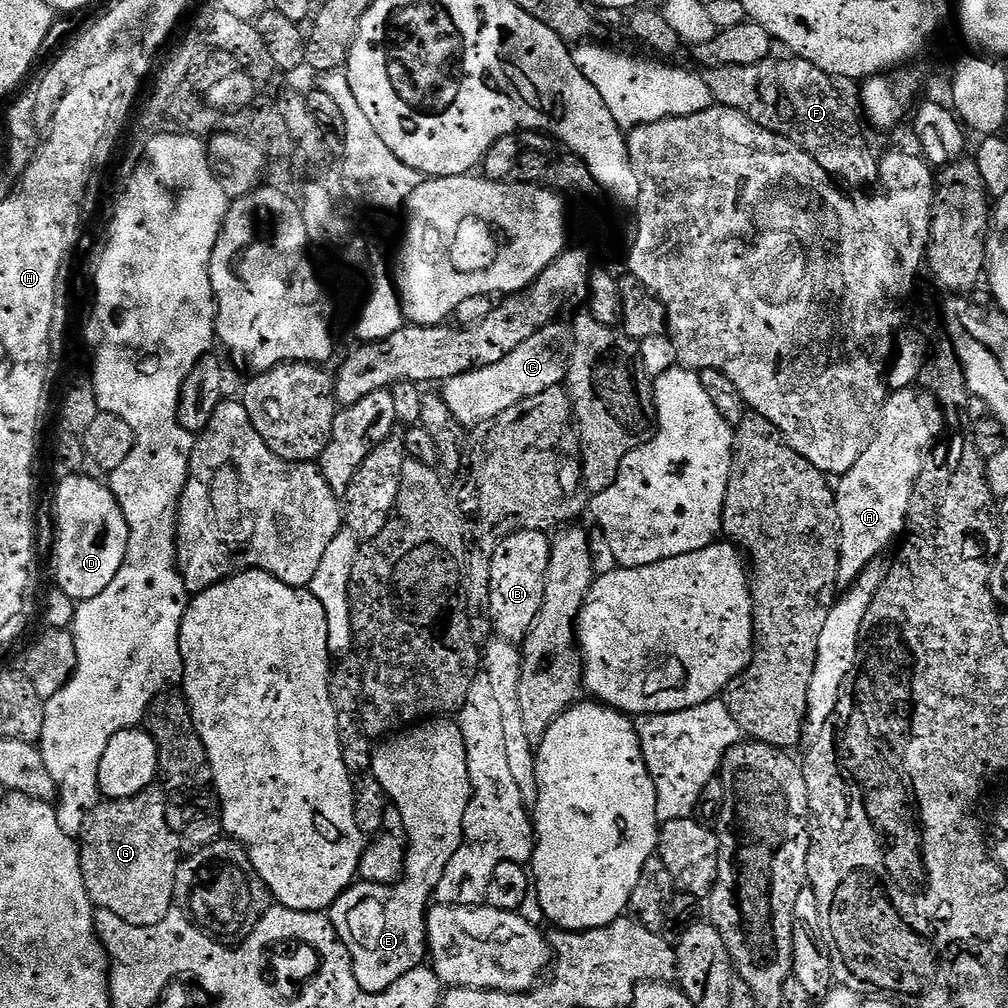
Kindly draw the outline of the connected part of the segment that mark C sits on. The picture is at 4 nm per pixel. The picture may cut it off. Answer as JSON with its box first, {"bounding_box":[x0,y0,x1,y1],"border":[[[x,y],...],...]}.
{"bounding_box":[442,320,575,428],"border":[[[562,320],[553,322],[547,324],[546,327],[543,327],[533,337],[526,339],[513,353],[508,354],[500,362],[493,364],[493,366],[476,368],[474,371],[459,375],[458,378],[445,381],[442,397],[450,410],[455,414],[457,421],[466,428],[473,428],[484,421],[488,421],[490,418],[497,417],[504,410],[510,409],[526,398],[540,394],[544,390],[559,387],[570,370],[570,362],[574,360],[574,355],[575,336],[571,325],[569,323],[562,323]]]}

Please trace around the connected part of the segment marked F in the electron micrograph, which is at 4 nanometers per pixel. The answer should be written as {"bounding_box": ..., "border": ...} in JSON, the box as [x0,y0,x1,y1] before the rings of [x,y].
{"bounding_box":[703,58,879,190],"border":[[[769,58],[754,66],[707,69],[703,78],[706,86],[710,86],[713,101],[721,108],[733,108],[746,114],[746,118],[758,122],[758,126],[794,142],[794,146],[806,150],[806,154],[841,185],[856,188],[852,190],[868,190],[871,184],[872,187],[879,185],[878,152],[872,149],[864,133],[861,113],[857,109],[856,113],[836,89],[837,81],[805,60],[776,59]]]}

